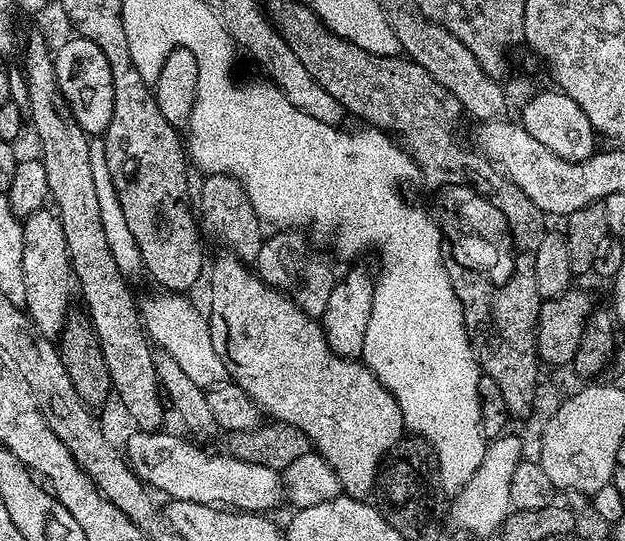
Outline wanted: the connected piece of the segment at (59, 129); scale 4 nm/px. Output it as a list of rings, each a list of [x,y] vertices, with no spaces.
[[[42,35],[29,36],[24,46],[22,69],[29,88],[27,113],[32,116],[32,126],[40,137],[38,154],[46,168],[50,202],[66,236],[79,297],[81,294],[88,304],[86,312],[100,337],[102,356],[106,356],[106,368],[110,368],[115,397],[120,397],[137,431],[159,431],[163,427],[160,425],[164,422],[166,402],[156,375],[154,350],[144,328],[144,319],[140,317],[137,295],[132,295],[129,279],[118,268],[114,252],[110,252],[110,244],[106,242],[102,212],[98,208],[98,188],[90,168],[89,135],[85,134],[78,120],[74,120],[72,110],[58,88],[54,54],[51,49],[48,51]]]

